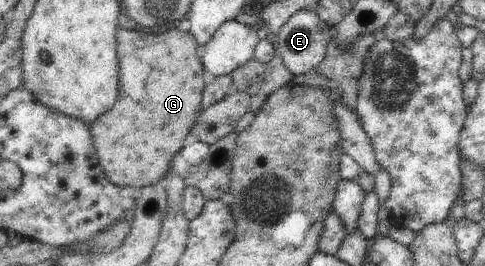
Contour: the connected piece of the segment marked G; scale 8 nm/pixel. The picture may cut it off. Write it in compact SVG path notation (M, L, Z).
M176 26L156 36L119 27L116 37L119 97L113 109L99 117L91 127L92 140L101 168L112 184L122 188L144 188L164 182L173 157L185 147L183 141L203 110L201 100L206 84L203 82L204 65L200 60L201 47L189 32L182 32Z

